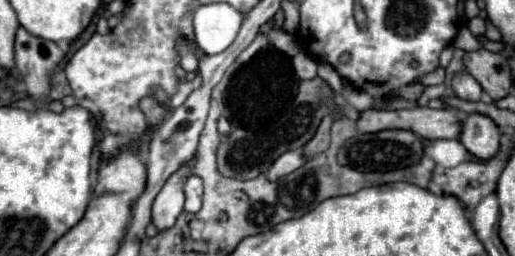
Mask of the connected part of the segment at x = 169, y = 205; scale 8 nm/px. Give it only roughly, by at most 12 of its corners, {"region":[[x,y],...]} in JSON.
{"region":[[192,162],[172,174],[152,206],[152,224],[164,232],[184,210],[182,186]]}

